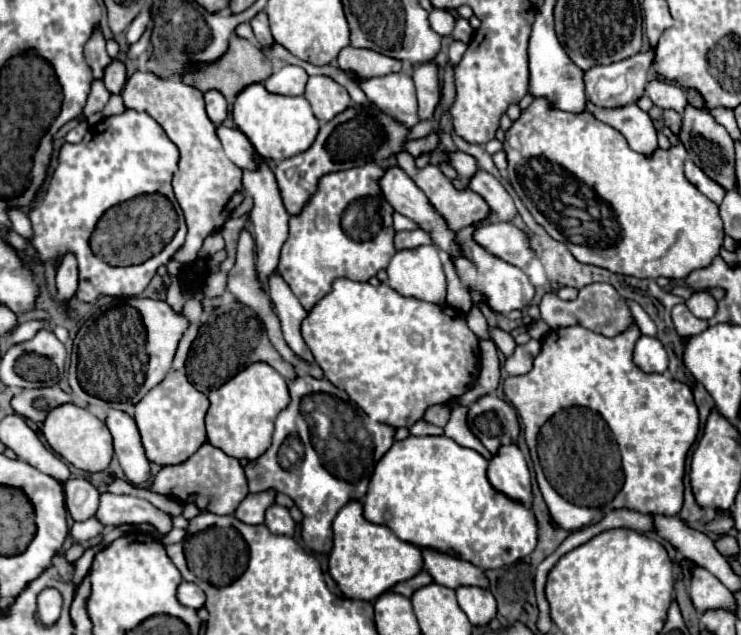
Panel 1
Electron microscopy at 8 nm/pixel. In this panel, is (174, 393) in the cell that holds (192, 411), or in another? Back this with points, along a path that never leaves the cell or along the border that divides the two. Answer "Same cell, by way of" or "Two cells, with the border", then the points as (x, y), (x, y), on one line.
Same cell, by way of (188, 397)

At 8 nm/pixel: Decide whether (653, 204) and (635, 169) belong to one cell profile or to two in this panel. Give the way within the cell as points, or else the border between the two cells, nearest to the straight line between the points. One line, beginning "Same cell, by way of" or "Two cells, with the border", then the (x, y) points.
Same cell, by way of (655, 202)

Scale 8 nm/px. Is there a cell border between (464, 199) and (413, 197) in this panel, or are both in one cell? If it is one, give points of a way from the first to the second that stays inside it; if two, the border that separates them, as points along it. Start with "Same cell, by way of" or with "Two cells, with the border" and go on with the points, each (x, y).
Two cells, with the border (411, 178), (425, 193), (428, 201), (432, 204), (432, 209), (435, 209), (436, 213), (439, 213), (440, 217), (444, 218)

